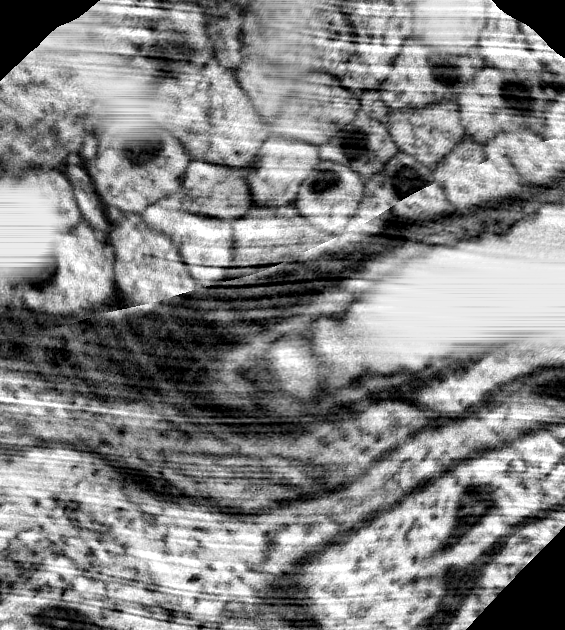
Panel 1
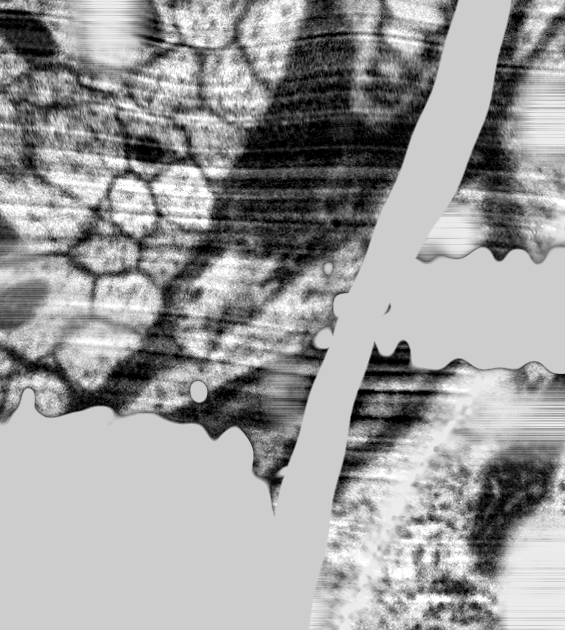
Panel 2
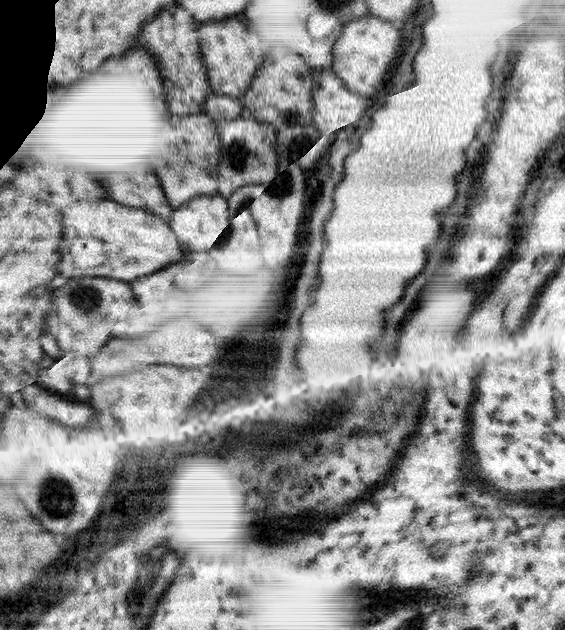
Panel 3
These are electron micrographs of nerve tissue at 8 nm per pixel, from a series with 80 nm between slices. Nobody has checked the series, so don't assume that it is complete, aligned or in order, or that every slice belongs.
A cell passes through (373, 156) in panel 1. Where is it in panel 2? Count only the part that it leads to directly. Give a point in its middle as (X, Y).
(154, 139)

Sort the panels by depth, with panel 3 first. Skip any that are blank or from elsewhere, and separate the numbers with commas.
3, 1, 2

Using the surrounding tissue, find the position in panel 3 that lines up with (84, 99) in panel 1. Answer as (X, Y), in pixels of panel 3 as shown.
(7, 303)

